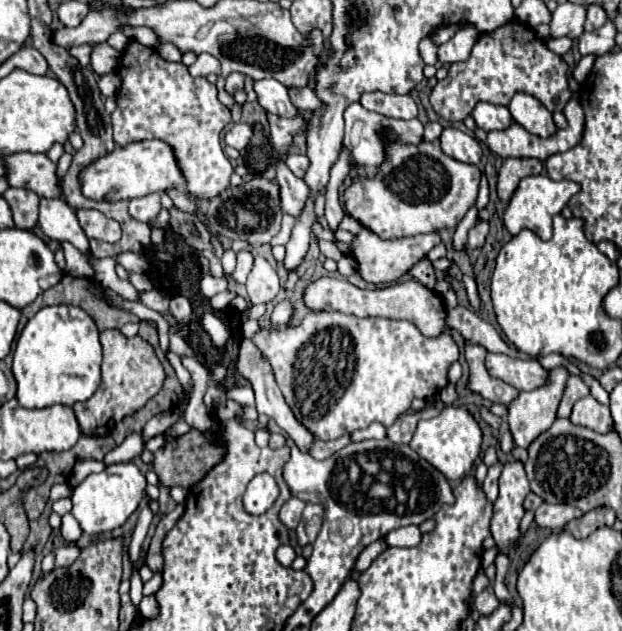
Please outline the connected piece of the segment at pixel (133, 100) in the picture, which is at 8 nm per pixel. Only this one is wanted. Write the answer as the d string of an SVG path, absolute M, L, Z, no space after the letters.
M130 40L128 46L124 48L122 60L118 66L118 76L122 80L122 86L116 96L118 106L112 112L114 142L120 146L126 146L126 144L148 140L148 138L160 138L160 140L172 144L172 148L176 148L176 160L180 164L184 176L188 176L188 180L186 180L188 192L196 194L198 198L212 198L212 196L220 194L224 188L228 188L230 176L234 170L232 170L230 160L224 156L224 150L220 144L220 132L232 122L232 118L230 118L230 110L218 100L216 86L210 84L206 78L190 76L188 66L184 66L182 62L178 62L178 64L166 62L158 54L158 50L144 46L136 40Z

